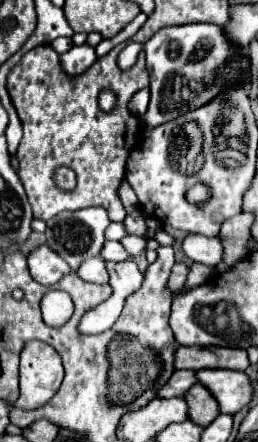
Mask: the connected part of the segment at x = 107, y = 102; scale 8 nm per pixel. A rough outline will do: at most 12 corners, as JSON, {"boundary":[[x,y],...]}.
{"boundary":[[101,89],[97,101],[99,109],[111,111],[117,105],[111,89]]}

